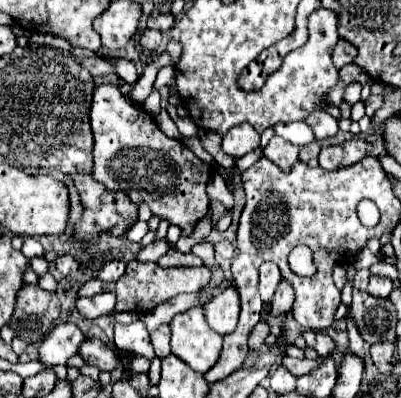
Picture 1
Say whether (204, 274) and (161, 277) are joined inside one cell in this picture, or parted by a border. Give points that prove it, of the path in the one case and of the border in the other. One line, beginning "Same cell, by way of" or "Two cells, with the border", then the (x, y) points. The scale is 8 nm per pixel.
Same cell, by way of (184, 279)

